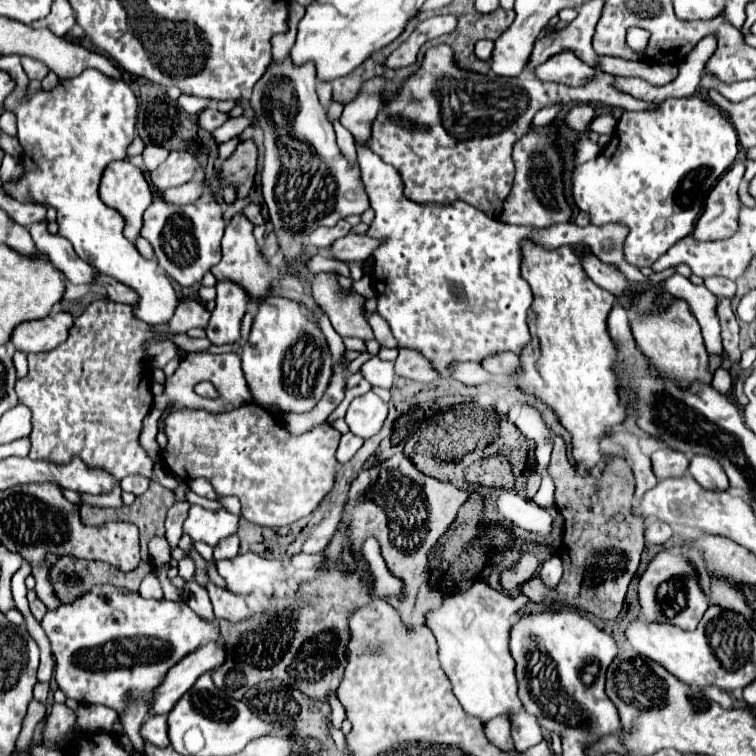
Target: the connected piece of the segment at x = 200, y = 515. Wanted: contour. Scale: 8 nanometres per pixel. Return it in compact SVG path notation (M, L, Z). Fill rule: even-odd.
M191 506L189 518L183 524L183 534L189 534L193 542L205 542L209 546L217 546L221 540L233 536L237 532L239 516L227 510L205 510L201 506Z

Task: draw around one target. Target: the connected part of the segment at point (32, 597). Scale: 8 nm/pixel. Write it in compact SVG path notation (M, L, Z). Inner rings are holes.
M29 590L27 592L27 598L29 598L29 608L31 608L31 612L33 612L33 616L37 618L37 620L43 620L43 616L45 616L45 606L43 606L43 602L37 598L37 594L33 592L33 590Z

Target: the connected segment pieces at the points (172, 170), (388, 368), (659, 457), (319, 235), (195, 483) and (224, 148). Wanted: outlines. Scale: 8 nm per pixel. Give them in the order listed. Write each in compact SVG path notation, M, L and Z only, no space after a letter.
M173 150L169 158L157 170L151 172L151 182L159 190L167 190L167 188L189 182L195 176L197 168L199 168L199 160L193 152Z
M373 356L369 362L365 362L361 366L361 372L365 376L365 380L373 386L383 386L383 388L391 388L395 372L393 372L393 362L383 362L377 356Z
M661 448L653 452L651 462L653 462L653 472L659 480L669 476L683 476L689 466L689 458L685 454L669 450L669 448Z
M341 220L341 222L337 222L337 226L333 226L333 228L325 228L325 226L323 226L323 228L317 228L317 230L309 236L309 242L311 242L313 246L317 246L317 248L327 248L327 246L331 246L335 240L347 236L349 232L351 232L349 222Z
M195 478L195 480L189 480L187 484L189 484L189 488L191 488L195 494L199 494L199 496L205 496L205 498L211 498L211 500L217 500L217 498L219 498L219 496L215 494L211 482L205 480L205 478Z
M239 136L227 141L226 143L220 144L218 148L220 159L222 161L227 160L233 154L238 144Z

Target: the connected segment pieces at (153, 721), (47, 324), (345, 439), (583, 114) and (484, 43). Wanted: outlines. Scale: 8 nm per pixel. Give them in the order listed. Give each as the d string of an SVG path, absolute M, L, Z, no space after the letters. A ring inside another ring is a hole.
M155 714L149 716L149 720L145 722L145 726L141 728L141 736L145 740L155 742L155 746L169 746L169 734L167 734L167 714Z
M55 312L41 320L29 320L17 326L13 332L13 344L23 352L47 352L63 344L69 336L69 330L73 326L73 314L71 312Z
M347 432L341 436L341 444L337 450L337 460L341 464L345 464L347 460L353 458L353 454L363 446L363 438L357 438L353 432Z
M579 104L579 106L575 106L575 108L567 114L565 124L567 124L569 128L573 128L573 130L583 132L583 130L587 128L587 124L591 122L591 118L593 118L593 108L591 108L589 104Z
M479 40L479 42L475 44L475 56L477 56L479 60L487 62L487 60L491 58L491 54L493 54L493 40Z

